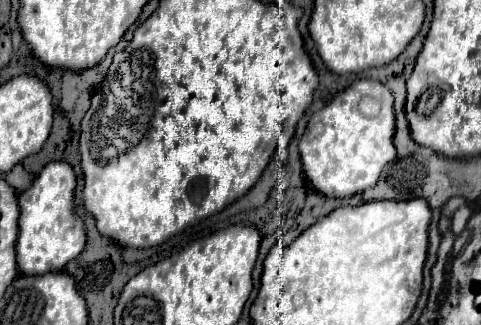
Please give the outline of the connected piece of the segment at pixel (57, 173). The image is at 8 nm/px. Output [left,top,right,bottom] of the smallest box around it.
[16,162,86,274]

